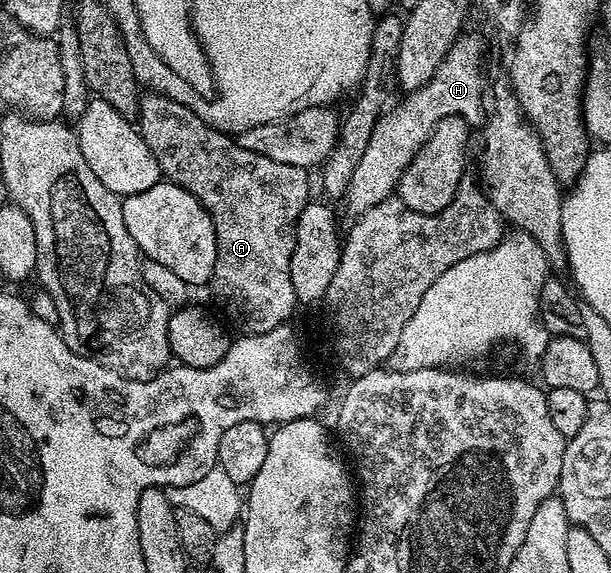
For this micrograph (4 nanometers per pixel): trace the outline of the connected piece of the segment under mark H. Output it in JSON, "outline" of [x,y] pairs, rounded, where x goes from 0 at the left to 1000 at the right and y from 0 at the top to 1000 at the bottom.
{"outline":[[[758,58],[751,63],[745,75],[733,89],[733,96],[727,101],[720,110],[720,117],[715,119],[714,126],[709,127],[707,138],[692,152],[682,154],[679,159],[664,161],[658,168],[661,173],[655,176],[648,187],[645,183],[635,185],[632,192],[627,194],[622,206],[615,211],[615,216],[610,220],[609,237],[604,239],[604,250],[597,258],[597,271],[591,274],[589,281],[584,286],[584,295],[578,297],[578,305],[574,316],[570,319],[570,326],[565,335],[565,349],[568,347],[568,361],[576,368],[576,377],[586,379],[589,375],[597,373],[604,365],[610,365],[610,358],[624,358],[624,351],[630,351],[632,347],[642,346],[648,339],[650,328],[653,325],[653,318],[656,316],[656,309],[663,302],[663,295],[668,288],[676,281],[676,274],[681,267],[689,260],[689,253],[694,246],[705,237],[709,232],[709,225],[714,218],[723,211],[728,204],[735,204],[736,201],[753,201],[756,208],[764,209],[766,216],[771,218],[784,218],[792,213],[794,208],[794,187],[791,194],[791,68],[784,61],[766,61],[766,58]]]}

